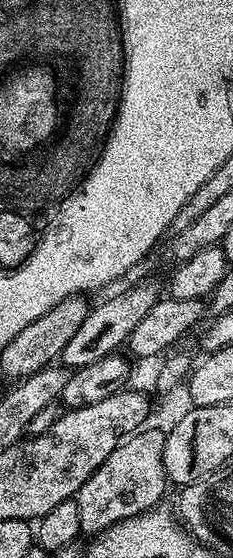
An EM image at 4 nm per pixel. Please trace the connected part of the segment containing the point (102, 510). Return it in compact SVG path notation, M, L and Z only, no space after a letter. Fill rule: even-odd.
M139 429L124 438L119 446L79 490L76 498L80 509L80 525L83 532L97 533L125 519L155 510L168 488L164 469L164 445L166 436L160 430Z

